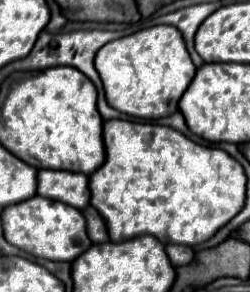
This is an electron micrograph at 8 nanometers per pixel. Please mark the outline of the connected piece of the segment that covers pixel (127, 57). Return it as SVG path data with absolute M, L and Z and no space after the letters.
M153 26L105 44L95 56L95 68L103 80L105 96L123 114L159 120L177 112L183 92L195 78L195 66L175 26Z

